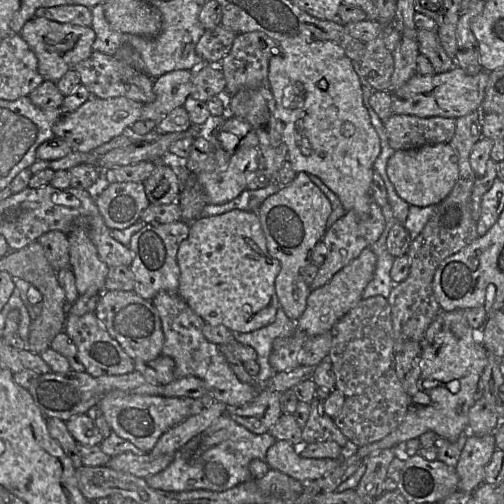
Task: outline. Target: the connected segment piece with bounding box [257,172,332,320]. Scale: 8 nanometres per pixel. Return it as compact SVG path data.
M306 172L297 173L291 183L269 196L258 209L268 251L281 264L275 280L279 304L292 320L297 320L306 309L312 289L303 280L301 269L313 262L313 249L327 230L326 223L331 212L331 202Z

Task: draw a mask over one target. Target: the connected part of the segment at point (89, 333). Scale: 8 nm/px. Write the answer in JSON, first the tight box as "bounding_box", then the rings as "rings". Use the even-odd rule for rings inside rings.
{"bounding_box":[63,312,135,377],"rings":[[[93,312],[82,316],[67,315],[63,332],[77,347],[77,356],[85,372],[93,377],[117,376],[135,371],[134,361],[106,331]]]}

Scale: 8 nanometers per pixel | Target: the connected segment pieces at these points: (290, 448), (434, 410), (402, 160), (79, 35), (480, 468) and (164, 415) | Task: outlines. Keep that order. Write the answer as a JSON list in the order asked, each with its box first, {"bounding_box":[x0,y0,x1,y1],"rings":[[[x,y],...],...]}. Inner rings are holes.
[{"bounding_box":[265,440,340,483],"rings":[[[276,440],[268,449],[265,462],[270,469],[280,471],[302,483],[310,483],[335,469],[340,460],[304,458],[299,454],[299,446],[285,440]]]},{"bounding_box":[353,308,489,461],"rings":[[[440,308],[421,342],[423,355],[418,391],[413,395],[413,404],[403,421],[382,440],[355,448],[353,455],[366,461],[384,449],[400,449],[407,441],[419,438],[427,431],[454,442],[468,430],[469,411],[479,395],[479,381],[489,355],[483,344],[475,341],[473,331],[465,310],[445,311]]]},{"bounding_box":[387,143,459,205],"rings":[[[450,143],[424,145],[410,150],[397,150],[389,158],[387,174],[398,195],[410,205],[437,205],[452,191],[459,177],[458,154]]]},{"bounding_box":[19,17,95,83],"rings":[[[33,17],[27,21],[19,35],[36,55],[38,71],[44,80],[55,83],[77,63],[92,54],[92,45],[95,41],[95,32],[91,27],[59,23],[40,17]]]},{"bounding_box":[456,433,496,494],"rings":[[[469,433],[456,466],[459,491],[472,494],[485,483],[485,468],[496,449],[494,434],[479,436]]]},{"bounding_box":[97,391,192,453],"rings":[[[112,391],[103,396],[97,406],[113,432],[119,437],[130,441],[144,453],[149,453],[162,434],[190,416],[192,400],[190,398],[167,398]]]}]

